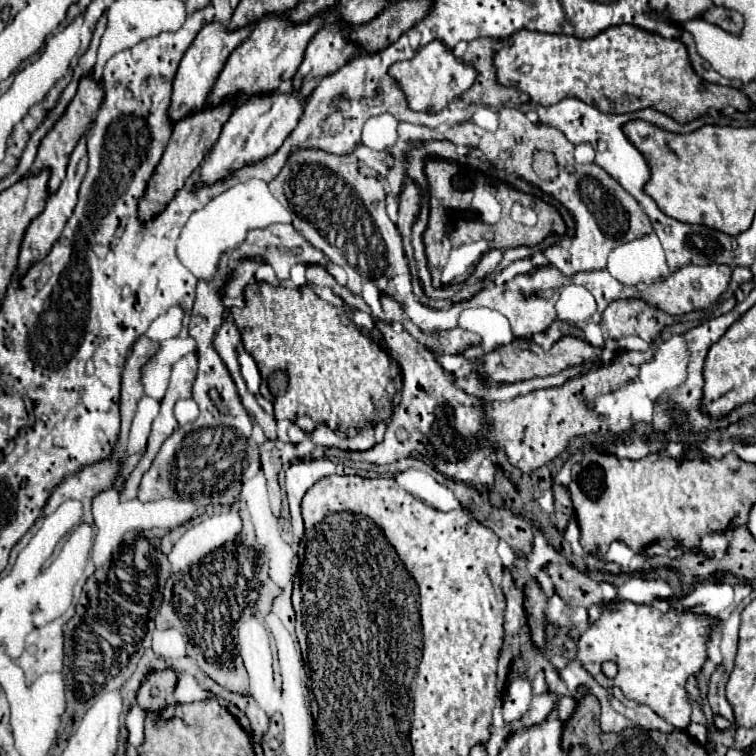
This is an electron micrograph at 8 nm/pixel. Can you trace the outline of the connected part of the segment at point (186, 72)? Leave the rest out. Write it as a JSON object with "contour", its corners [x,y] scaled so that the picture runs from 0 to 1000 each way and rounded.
{"contour":[[[276,30],[261,44],[253,62],[242,73],[237,91],[234,91],[234,99],[231,99],[231,107],[229,107],[226,139],[221,147],[226,165],[231,165],[234,160],[239,160],[239,157],[261,149],[263,144],[269,144],[274,126],[279,123],[279,115],[284,112],[284,104],[290,102],[300,75],[306,73],[306,67],[311,62],[316,62],[329,49],[329,44],[332,44],[332,36],[321,36],[316,41],[300,41],[298,36],[292,36],[292,30]]]}

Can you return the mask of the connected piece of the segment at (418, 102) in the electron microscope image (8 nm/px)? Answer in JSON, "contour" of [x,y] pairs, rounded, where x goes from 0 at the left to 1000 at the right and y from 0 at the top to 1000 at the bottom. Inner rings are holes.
{"contour":[[[570,54],[567,60],[557,62],[549,70],[549,75],[538,81],[520,83],[515,89],[515,99],[528,110],[541,144],[562,147],[562,149],[581,149],[599,131],[610,128],[610,123],[618,120],[628,107],[628,94],[623,94],[623,89],[618,89],[615,83],[604,81],[599,70],[591,67],[591,62],[586,62],[586,57],[581,54]]]}

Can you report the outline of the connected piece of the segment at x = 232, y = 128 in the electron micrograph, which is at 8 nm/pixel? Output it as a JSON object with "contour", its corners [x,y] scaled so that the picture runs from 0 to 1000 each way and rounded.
{"contour":[[[382,120],[382,123],[372,123],[372,126],[361,123],[353,128],[337,128],[337,131],[319,134],[316,142],[311,142],[306,155],[300,157],[300,163],[295,165],[295,173],[292,173],[287,189],[276,200],[276,210],[269,216],[269,221],[263,221],[258,247],[284,245],[287,239],[298,237],[300,229],[316,226],[324,218],[348,213],[356,205],[366,202],[372,189],[390,171],[396,152],[401,149],[403,134],[396,134],[393,128],[396,128],[393,120]]]}

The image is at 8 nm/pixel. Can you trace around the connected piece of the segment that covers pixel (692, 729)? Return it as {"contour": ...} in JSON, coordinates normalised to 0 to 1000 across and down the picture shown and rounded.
{"contour":[[[914,956],[914,959],[909,962],[909,970],[911,970],[911,975],[914,975],[917,980],[922,980],[922,983],[927,983],[927,985],[933,985],[933,983],[938,980],[938,964],[935,964],[933,959],[927,959],[927,956]]]}

